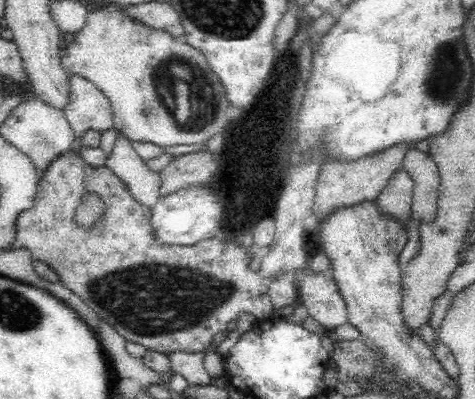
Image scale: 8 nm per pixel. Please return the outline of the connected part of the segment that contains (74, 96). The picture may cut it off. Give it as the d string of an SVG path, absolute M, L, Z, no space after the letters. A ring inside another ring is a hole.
M69 75L68 86L68 103L63 109L75 135L71 149L79 152L83 147L80 138L86 130L115 128L114 114L109 99L82 75Z

